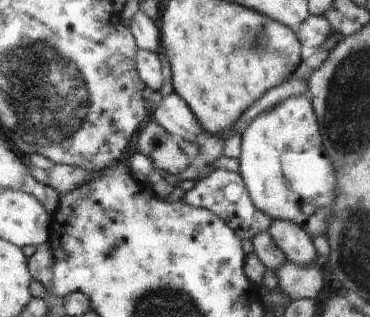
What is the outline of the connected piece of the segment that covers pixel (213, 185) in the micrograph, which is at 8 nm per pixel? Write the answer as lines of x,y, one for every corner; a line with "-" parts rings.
215,169
203,179
198,180
190,191
186,192
182,201
196,208
205,208
220,218
220,187
245,188
239,173
231,173
224,169

